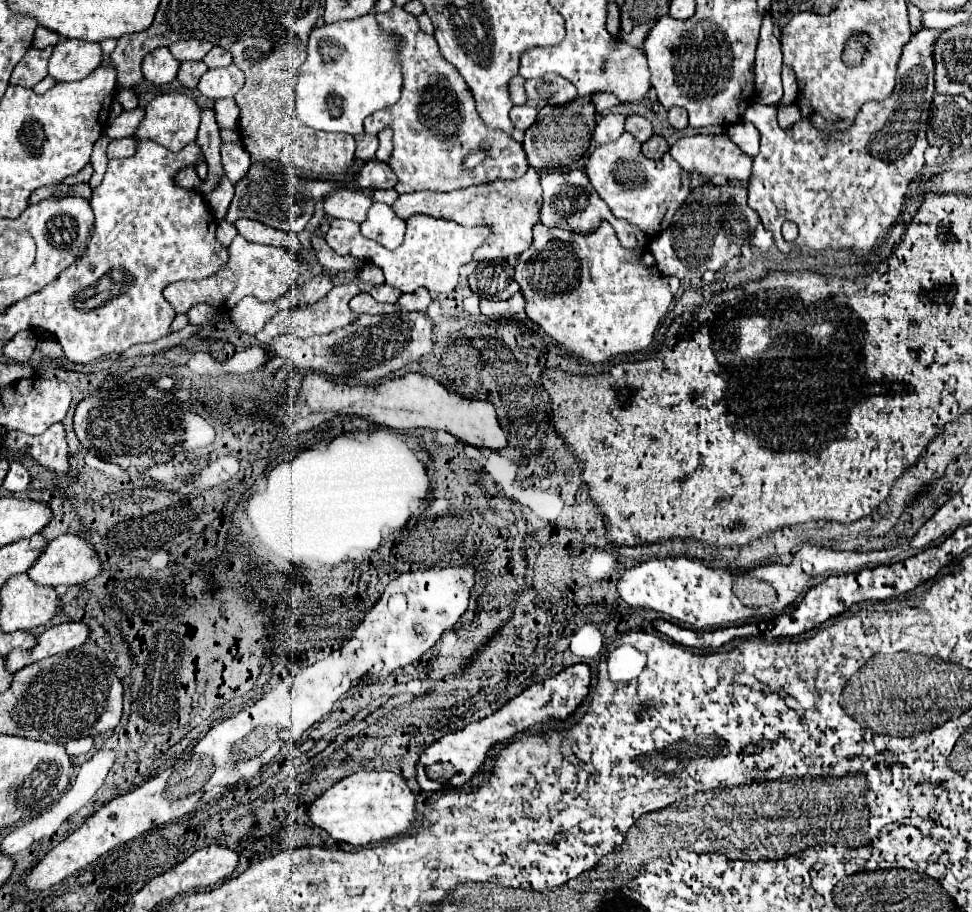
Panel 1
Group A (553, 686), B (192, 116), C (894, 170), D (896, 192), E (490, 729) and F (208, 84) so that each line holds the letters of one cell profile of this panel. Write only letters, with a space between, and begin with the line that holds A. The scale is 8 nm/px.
A E
B
C D
F

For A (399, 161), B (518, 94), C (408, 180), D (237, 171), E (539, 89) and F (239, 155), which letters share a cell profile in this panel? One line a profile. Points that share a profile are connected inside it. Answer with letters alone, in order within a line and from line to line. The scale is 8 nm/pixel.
A C
B
D F
E

